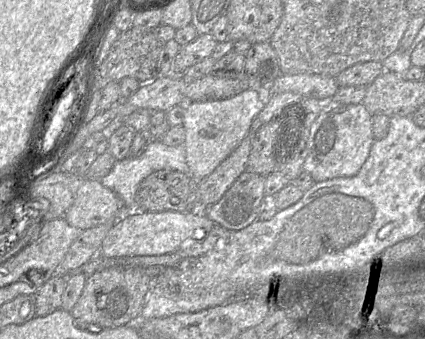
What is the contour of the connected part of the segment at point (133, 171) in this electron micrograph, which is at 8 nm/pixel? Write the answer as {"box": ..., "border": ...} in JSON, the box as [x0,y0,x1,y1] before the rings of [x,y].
{"box":[100,140,191,211],"border":[[[154,140],[139,156],[128,156],[125,159],[116,161],[111,171],[101,178],[100,182],[122,200],[125,211],[137,210],[135,194],[138,185],[151,173],[159,170],[175,170],[186,176],[191,176],[191,171],[186,163],[186,149],[184,144],[167,146],[160,140]]]}

